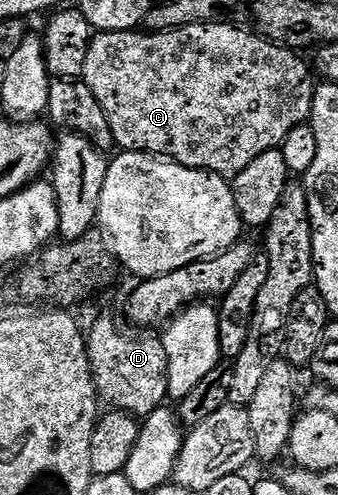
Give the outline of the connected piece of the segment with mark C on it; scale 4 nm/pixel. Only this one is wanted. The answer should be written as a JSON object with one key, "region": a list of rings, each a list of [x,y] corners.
{"region":[[[213,21],[207,25],[189,25],[179,29],[169,29],[163,33],[149,31],[112,31],[111,33],[95,32],[90,39],[88,59],[84,80],[92,87],[92,95],[100,99],[100,107],[104,107],[104,115],[108,115],[108,127],[112,127],[114,144],[119,150],[127,153],[152,153],[163,159],[177,161],[179,165],[187,165],[193,169],[206,169],[209,173],[218,173],[221,177],[233,179],[252,159],[264,155],[264,151],[277,149],[296,127],[307,124],[312,111],[314,98],[315,74],[301,61],[299,54],[285,45],[267,41],[265,37],[251,31],[249,28],[233,23]]]}

